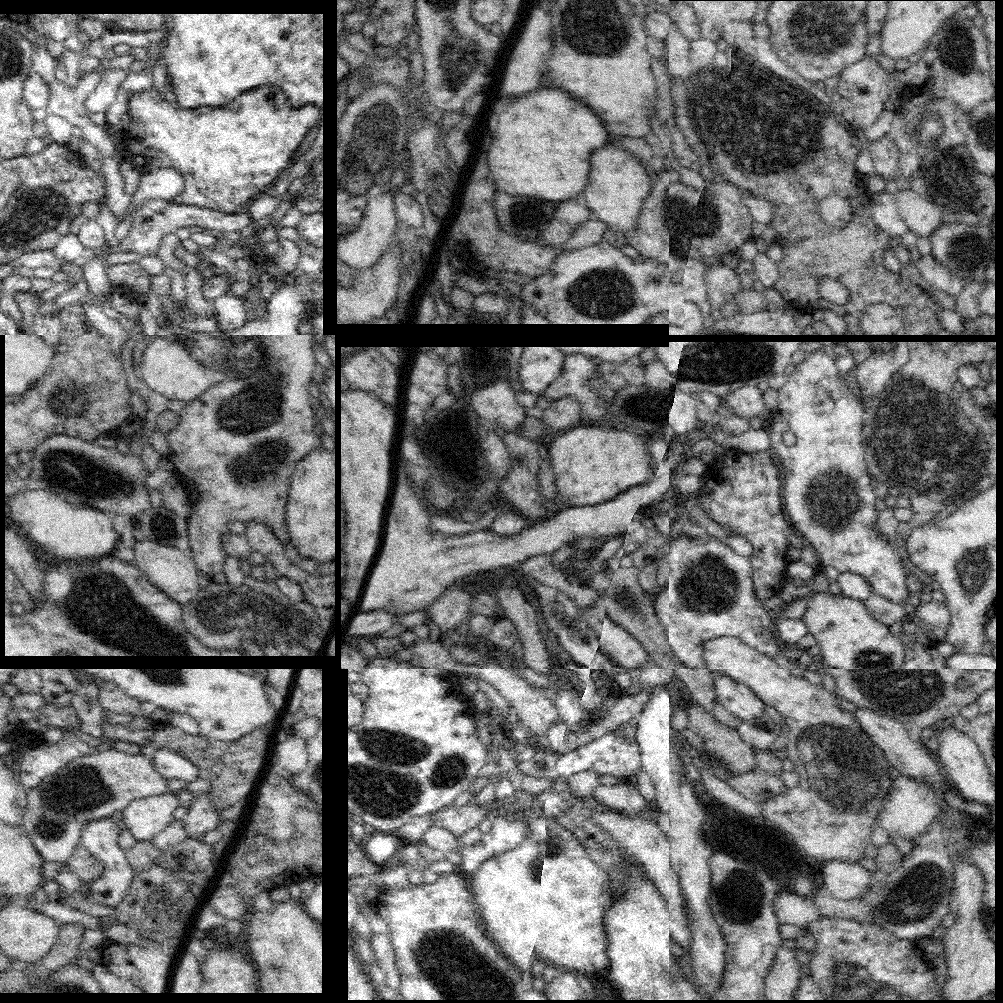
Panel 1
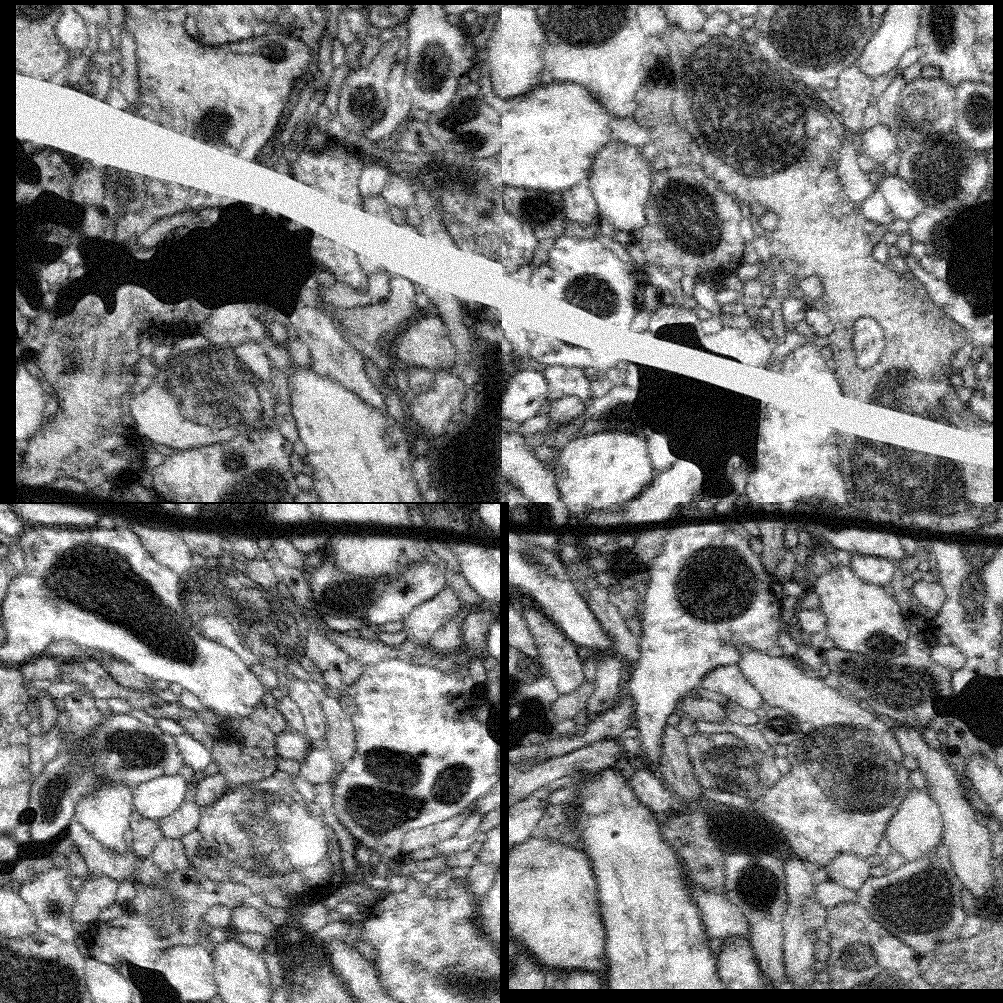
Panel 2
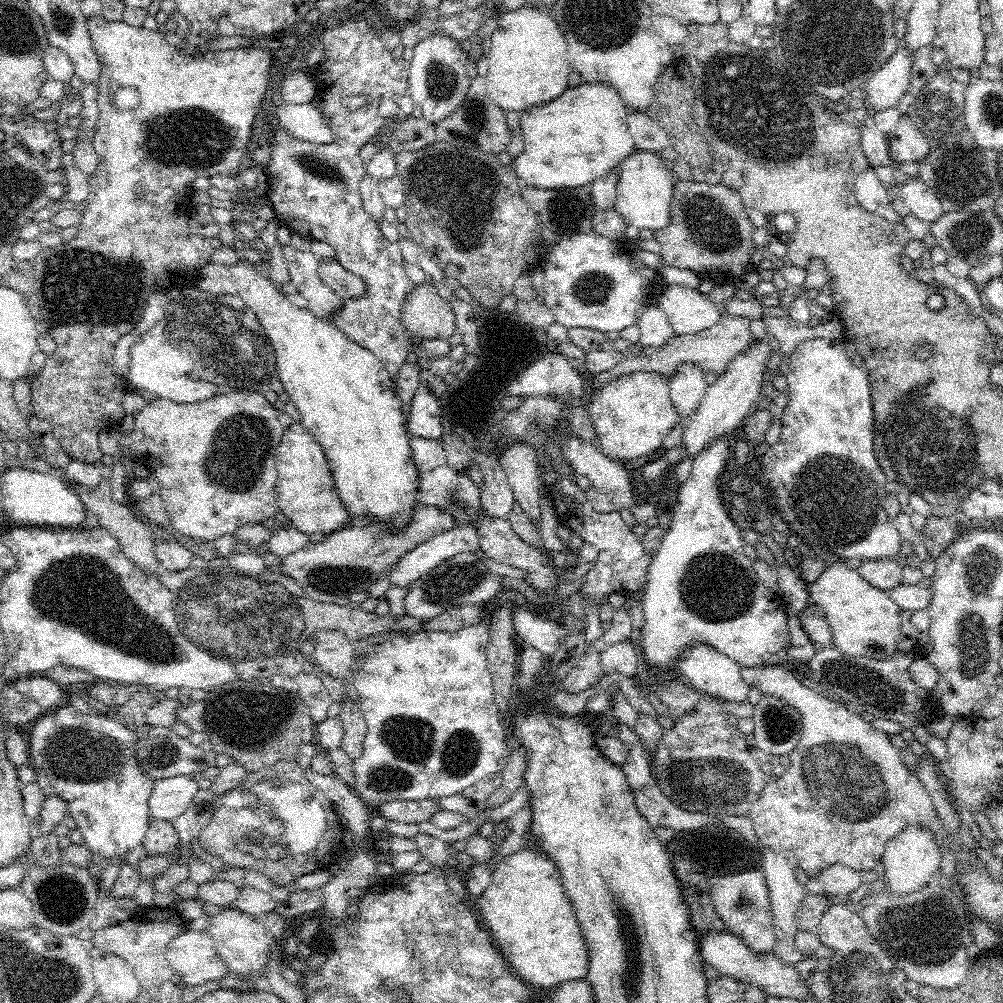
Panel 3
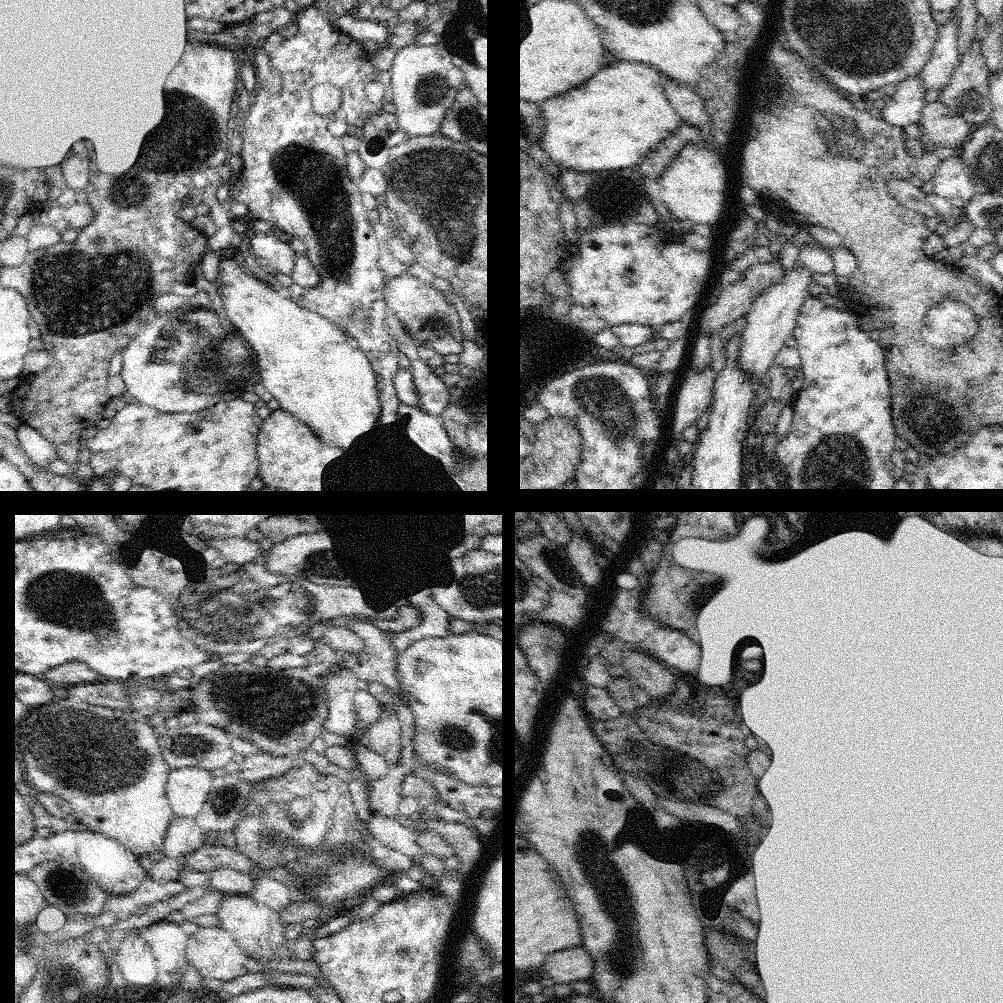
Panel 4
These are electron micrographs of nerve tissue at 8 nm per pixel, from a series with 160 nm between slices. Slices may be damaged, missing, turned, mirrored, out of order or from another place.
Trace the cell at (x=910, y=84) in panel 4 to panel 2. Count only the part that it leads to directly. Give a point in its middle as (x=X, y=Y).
(x=899, y=31)

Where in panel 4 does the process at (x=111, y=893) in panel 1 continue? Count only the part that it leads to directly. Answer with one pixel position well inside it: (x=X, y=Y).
(x=107, y=766)

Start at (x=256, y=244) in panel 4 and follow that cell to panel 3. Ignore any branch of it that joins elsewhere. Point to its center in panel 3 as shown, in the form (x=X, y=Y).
(x=303, y=267)

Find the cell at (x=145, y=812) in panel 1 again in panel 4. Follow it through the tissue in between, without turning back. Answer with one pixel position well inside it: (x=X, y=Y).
(x=188, y=789)

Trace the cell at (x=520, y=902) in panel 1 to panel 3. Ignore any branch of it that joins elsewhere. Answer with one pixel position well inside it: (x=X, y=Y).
(x=530, y=918)

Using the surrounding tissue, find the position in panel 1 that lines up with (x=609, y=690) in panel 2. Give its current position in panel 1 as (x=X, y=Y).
(x=615, y=673)

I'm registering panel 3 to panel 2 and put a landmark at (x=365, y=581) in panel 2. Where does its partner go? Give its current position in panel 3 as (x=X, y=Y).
(x=374, y=564)

